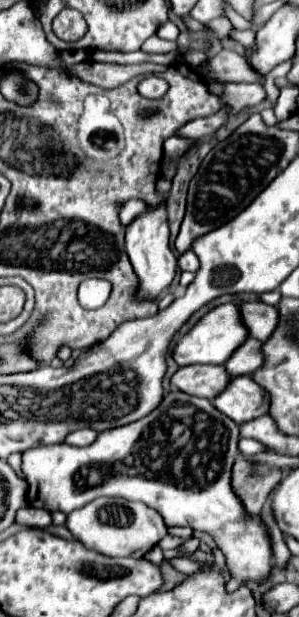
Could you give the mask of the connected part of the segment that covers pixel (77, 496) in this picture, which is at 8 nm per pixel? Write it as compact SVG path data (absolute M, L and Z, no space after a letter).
M170 388L164 394L162 404L158 404L150 416L144 416L132 424L118 426L98 434L98 440L90 446L70 446L66 442L46 446L46 448L32 448L22 454L22 472L30 486L28 502L34 508L44 508L48 512L64 512L70 514L86 506L88 502L100 496L116 496L126 500L140 500L150 508L158 510L166 522L166 526L190 526L192 530L208 532L214 536L216 544L226 554L226 562L230 568L230 582L226 584L228 592L238 590L244 582L252 580L266 580L270 574L270 538L266 534L264 524L260 518L250 520L248 512L244 510L242 502L230 488L230 472L234 458L238 454L238 424L218 412L214 404L206 398L190 396L180 392L178 388Z

